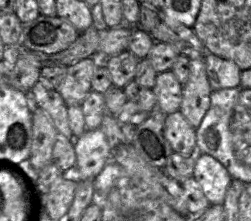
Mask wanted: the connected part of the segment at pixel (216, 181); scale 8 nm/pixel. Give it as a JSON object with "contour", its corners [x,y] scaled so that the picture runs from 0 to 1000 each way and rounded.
{"contour":[[[825,697],[793,701],[781,715],[769,805],[797,833],[841,923],[892,923],[924,801],[873,729]]]}

